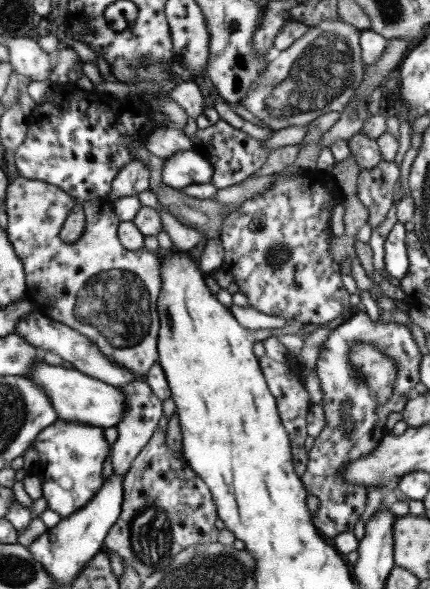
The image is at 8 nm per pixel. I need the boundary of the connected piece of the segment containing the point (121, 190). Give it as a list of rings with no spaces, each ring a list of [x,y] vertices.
[[[134,158],[127,162],[111,180],[110,190],[105,200],[112,201],[123,196],[136,196],[143,190],[149,190],[149,170],[143,162]]]

